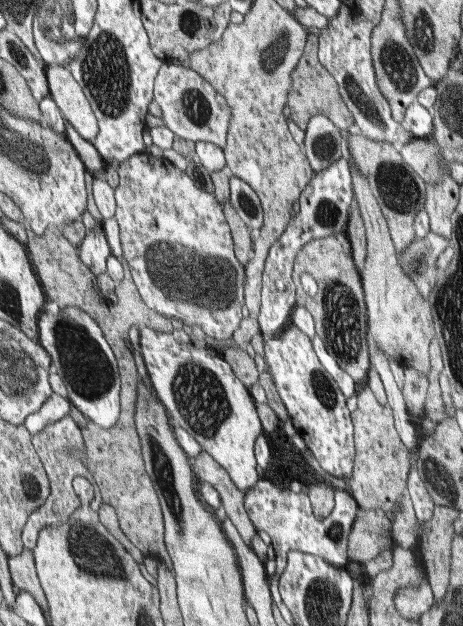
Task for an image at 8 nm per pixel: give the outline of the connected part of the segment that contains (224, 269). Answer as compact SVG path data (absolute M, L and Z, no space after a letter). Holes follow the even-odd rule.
M141 153L115 167L119 175L119 186L115 189L114 221L119 225L123 256L130 266L133 282L144 303L170 319L179 319L189 326L201 327L206 335L214 339L232 338L242 320L242 304L246 294L242 292L245 266L234 256L231 228L228 228L230 222L222 214L218 198L194 186L194 180L186 172L178 170L164 157ZM234 268L238 272L236 292Z

